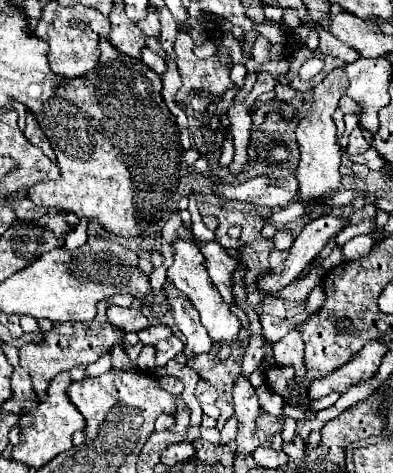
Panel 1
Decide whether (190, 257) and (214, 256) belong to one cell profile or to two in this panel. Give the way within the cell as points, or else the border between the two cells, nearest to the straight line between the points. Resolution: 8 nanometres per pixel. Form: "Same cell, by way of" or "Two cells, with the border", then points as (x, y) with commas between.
Two cells, with the border (194, 241), (203, 255), (204, 265), (210, 279), (221, 293), (221, 296), (227, 301), (227, 304), (229, 304), (233, 314), (240, 317), (242, 328)

